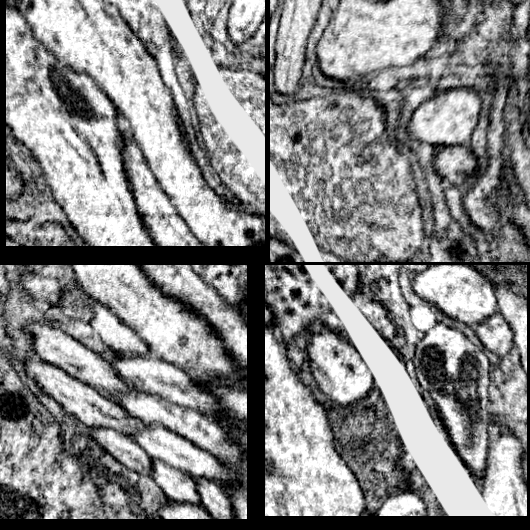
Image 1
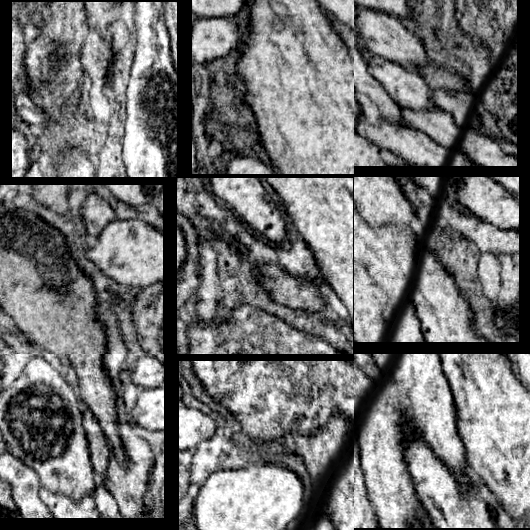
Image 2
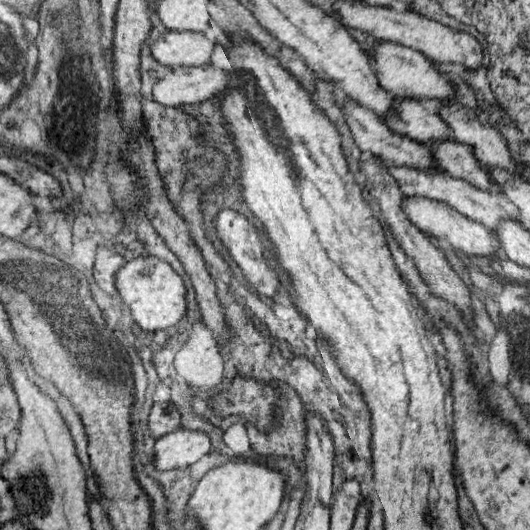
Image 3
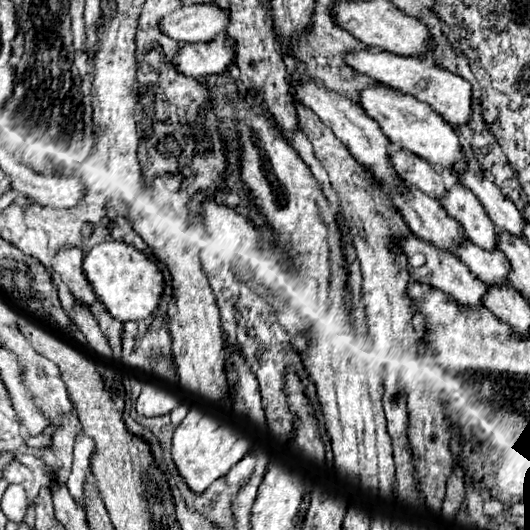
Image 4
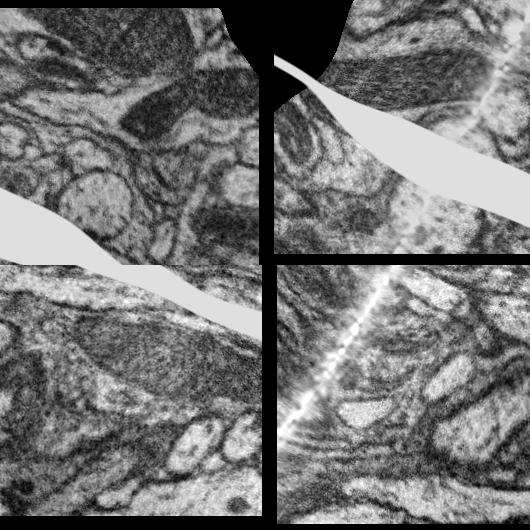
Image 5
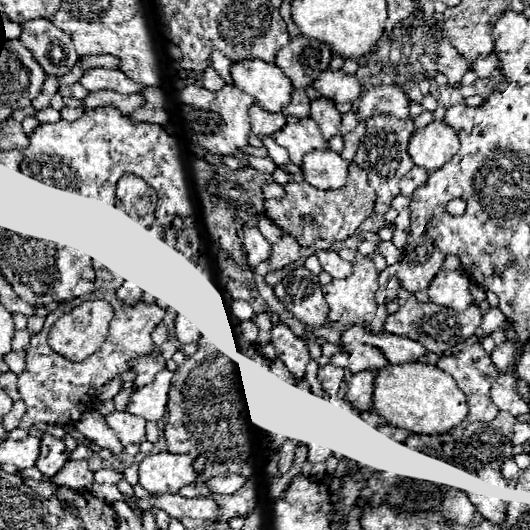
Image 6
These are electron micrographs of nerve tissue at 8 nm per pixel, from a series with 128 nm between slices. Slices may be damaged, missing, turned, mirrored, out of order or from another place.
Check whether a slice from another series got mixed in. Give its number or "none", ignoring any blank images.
6

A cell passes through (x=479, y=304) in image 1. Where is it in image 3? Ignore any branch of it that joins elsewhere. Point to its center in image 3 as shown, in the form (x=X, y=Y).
(x=157, y=294)

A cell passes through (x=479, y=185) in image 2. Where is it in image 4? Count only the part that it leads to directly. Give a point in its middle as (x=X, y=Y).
(x=508, y=305)

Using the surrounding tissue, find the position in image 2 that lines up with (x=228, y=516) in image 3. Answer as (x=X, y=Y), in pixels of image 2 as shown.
(x=259, y=493)

